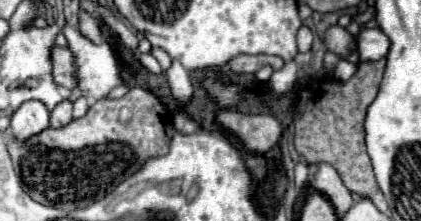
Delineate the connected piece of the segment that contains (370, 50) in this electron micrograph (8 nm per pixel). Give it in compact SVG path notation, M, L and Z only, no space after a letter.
M365 27L357 35L357 47L359 47L361 61L377 61L377 59L383 59L387 55L389 39L381 29Z

